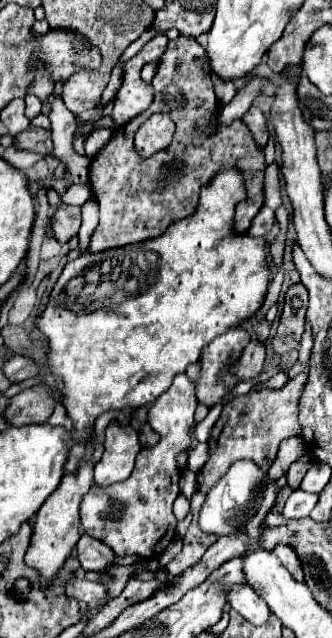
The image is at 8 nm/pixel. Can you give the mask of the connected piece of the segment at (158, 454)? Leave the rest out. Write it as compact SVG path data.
M181 373L181 375L177 375L173 379L173 385L169 387L169 391L165 391L165 395L161 395L161 399L157 399L157 403L151 405L149 415L147 415L147 423L153 427L153 431L157 431L161 435L161 441L157 445L153 445L153 447L145 447L145 449L139 451L133 475L127 481L113 483L111 487L105 487L105 489L95 485L93 491L91 491L91 497L83 499L83 509L85 509L85 513L83 513L83 527L85 527L85 533L95 537L95 539L99 539L99 541L103 541L105 545L109 545L111 551L117 557L143 555L145 559L155 559L173 541L175 527L177 527L177 519L173 515L173 501L179 495L177 453L183 451L183 449L189 449L189 445L191 445L189 431L193 427L195 407L197 407L197 397L193 395L193 381L185 373Z

